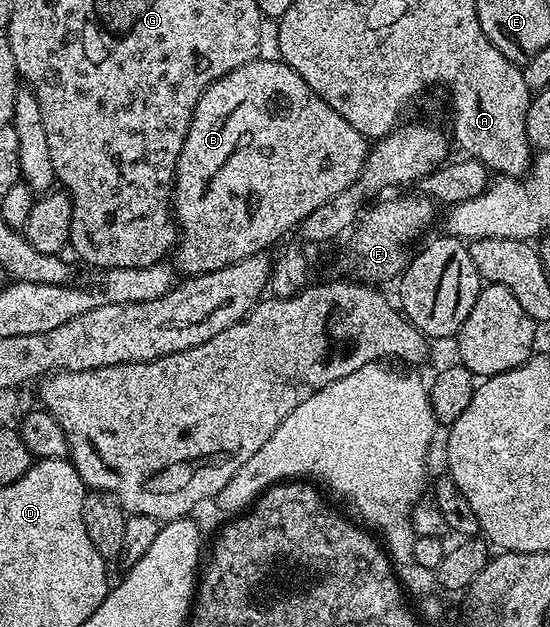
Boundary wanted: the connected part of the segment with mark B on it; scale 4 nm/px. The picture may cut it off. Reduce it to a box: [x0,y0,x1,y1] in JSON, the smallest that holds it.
[171,58,370,278]

